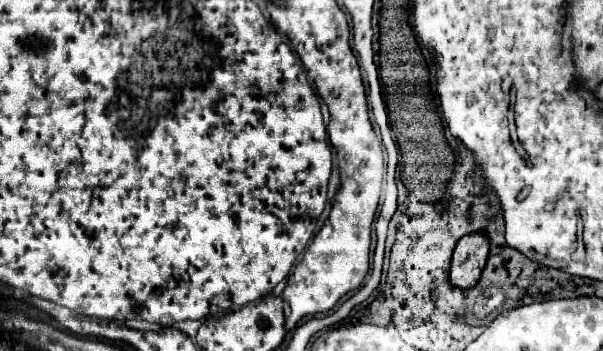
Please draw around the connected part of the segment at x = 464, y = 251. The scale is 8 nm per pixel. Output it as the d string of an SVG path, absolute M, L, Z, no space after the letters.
M475 233L461 237L453 251L449 281L463 291L475 287L485 267L487 255L489 255L489 241L485 239L485 235Z

